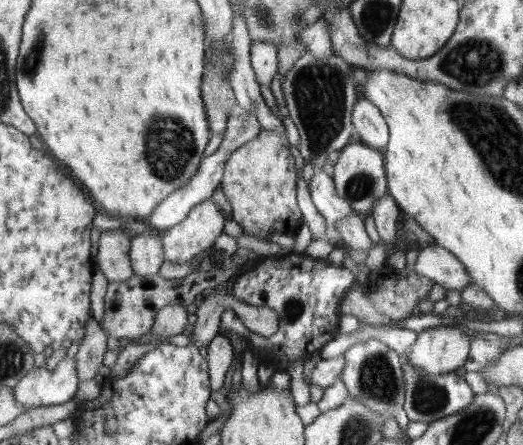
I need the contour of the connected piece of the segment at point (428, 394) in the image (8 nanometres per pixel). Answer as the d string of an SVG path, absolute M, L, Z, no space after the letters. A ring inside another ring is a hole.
M399 355L399 361L401 361L401 367L403 367L403 389L405 389L403 409L405 409L409 421L423 421L423 423L431 425L433 421L455 415L457 411L465 409L471 403L475 393L471 393L465 379L457 377L455 371L445 373L445 375L431 375L431 373L425 373L425 371L415 371L407 363L405 355Z

